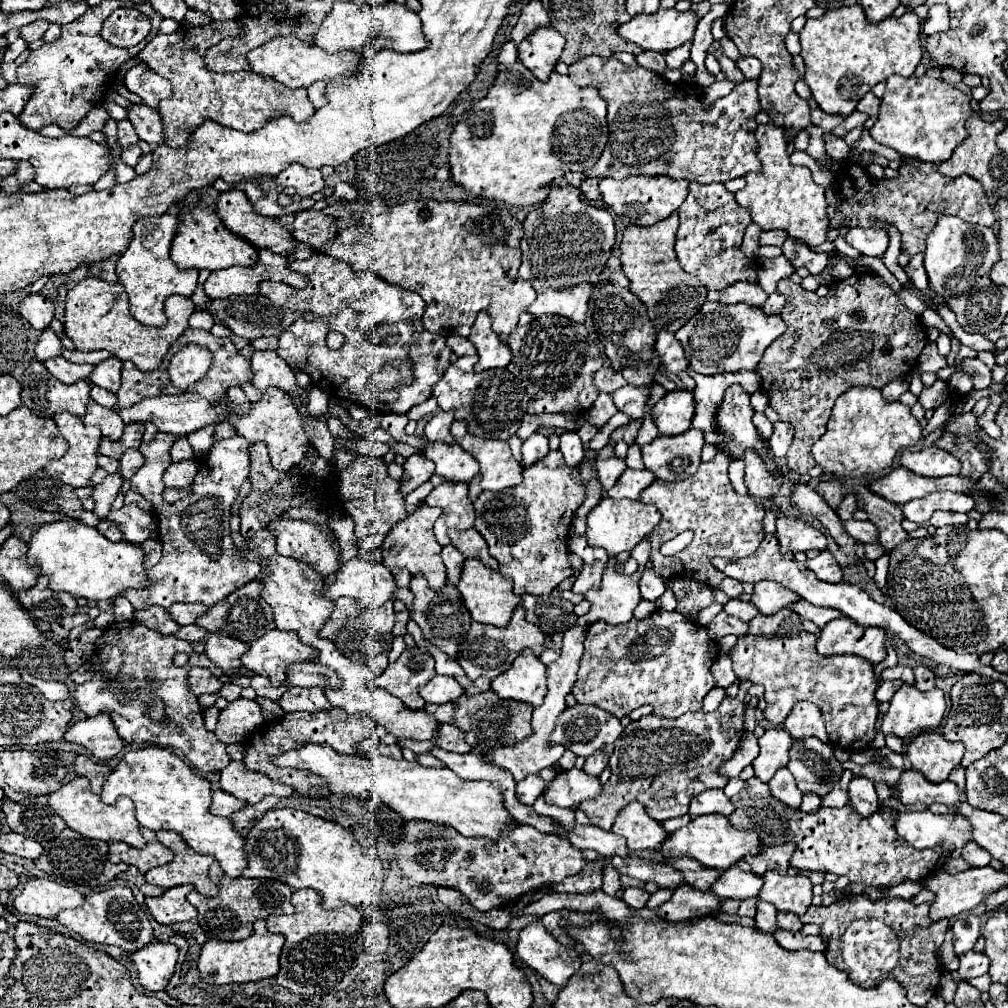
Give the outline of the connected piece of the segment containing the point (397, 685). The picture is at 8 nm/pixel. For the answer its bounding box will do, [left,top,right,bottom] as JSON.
[376,645,434,709]

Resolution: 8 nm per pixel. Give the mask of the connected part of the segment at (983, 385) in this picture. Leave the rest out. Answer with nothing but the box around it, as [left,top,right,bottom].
[962,359,992,389]

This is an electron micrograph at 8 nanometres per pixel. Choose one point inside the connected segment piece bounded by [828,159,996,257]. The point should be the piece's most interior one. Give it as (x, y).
(912, 202)

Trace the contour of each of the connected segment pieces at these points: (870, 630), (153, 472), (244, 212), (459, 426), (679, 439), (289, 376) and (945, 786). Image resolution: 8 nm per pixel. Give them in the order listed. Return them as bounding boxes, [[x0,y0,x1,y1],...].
[[816,615,886,663],[130,431,176,511],[216,191,296,257],[452,421,522,491],[642,429,704,481],[250,351,310,417],[888,769,964,811]]

